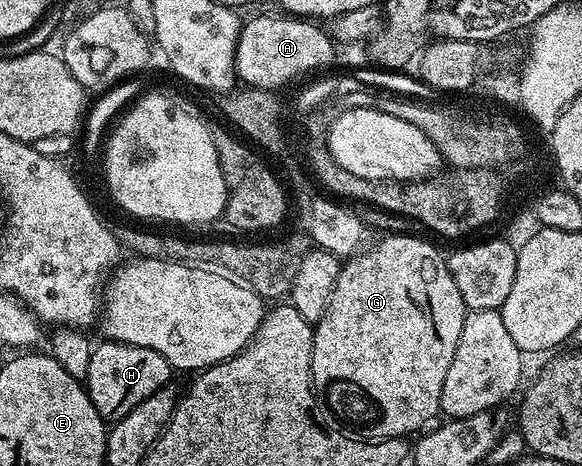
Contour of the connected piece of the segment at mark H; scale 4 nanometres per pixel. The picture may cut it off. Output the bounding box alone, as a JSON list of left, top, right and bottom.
[83,340,171,424]

